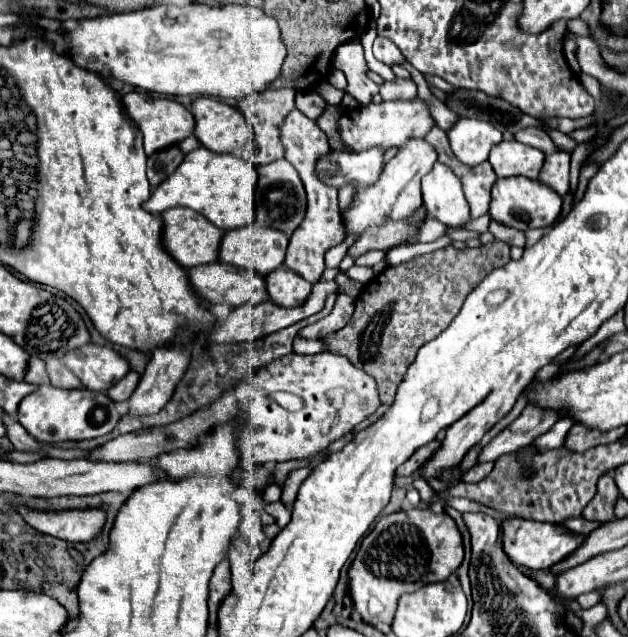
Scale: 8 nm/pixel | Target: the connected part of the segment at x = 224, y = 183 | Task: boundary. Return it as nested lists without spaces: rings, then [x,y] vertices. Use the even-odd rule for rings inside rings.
[[[201,146],[199,150],[189,152],[183,158],[183,164],[177,168],[177,172],[153,190],[151,198],[143,202],[143,208],[151,214],[161,214],[169,208],[183,206],[203,214],[211,224],[219,226],[221,230],[243,228],[253,222],[255,184],[257,172],[247,160],[233,154],[217,154]]]

